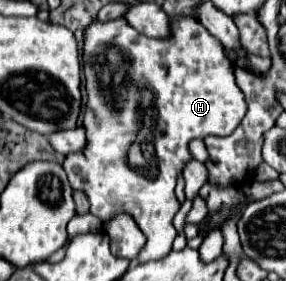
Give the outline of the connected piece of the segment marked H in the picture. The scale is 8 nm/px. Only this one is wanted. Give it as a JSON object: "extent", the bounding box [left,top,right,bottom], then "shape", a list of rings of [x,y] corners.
{"extent":[62,18,246,262],"shape":[[[122,18],[104,24],[92,22],[86,28],[82,44],[82,70],[88,94],[84,112],[86,146],[80,152],[68,154],[62,162],[72,190],[86,194],[90,214],[100,220],[112,220],[118,214],[130,214],[134,218],[146,236],[146,246],[138,262],[160,260],[172,250],[176,238],[172,218],[180,210],[174,188],[184,166],[192,160],[188,144],[206,136],[230,136],[246,114],[246,100],[236,84],[234,64],[226,58],[222,44],[194,18],[174,18],[170,28],[172,38],[168,40],[148,38]]]}

